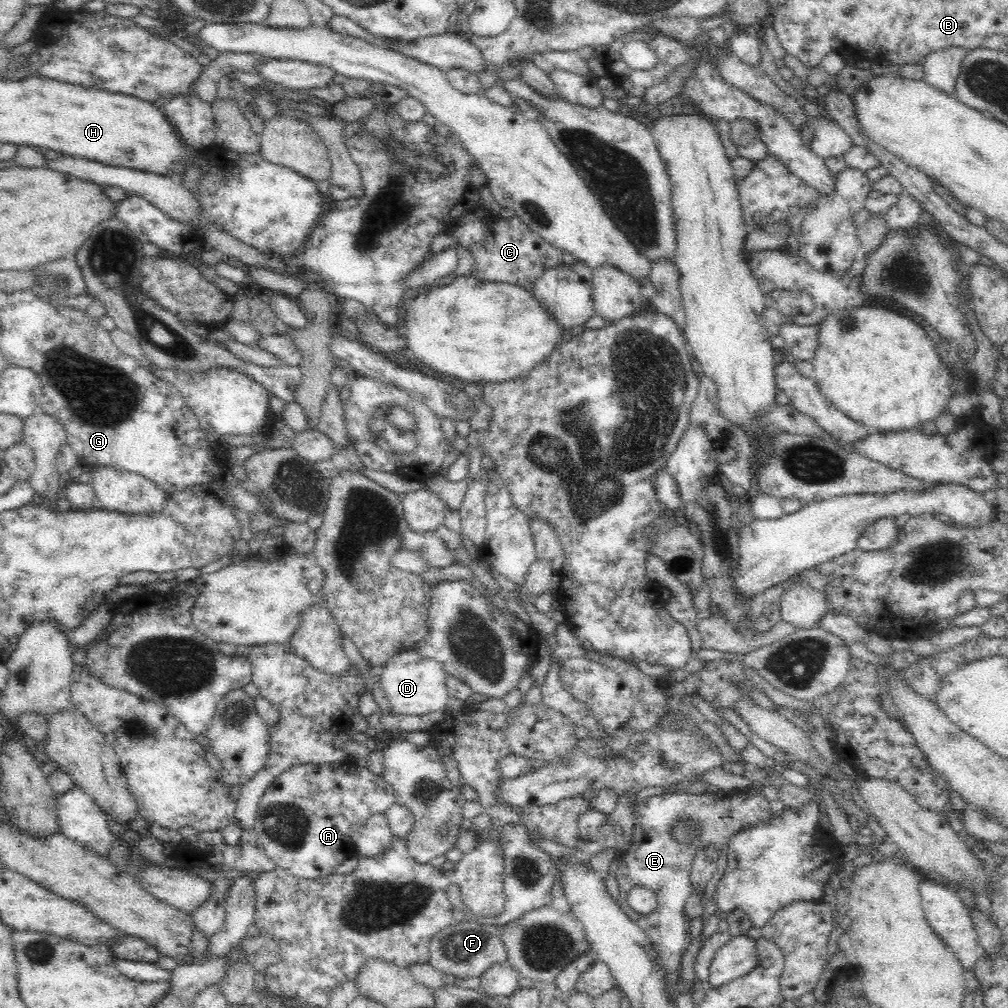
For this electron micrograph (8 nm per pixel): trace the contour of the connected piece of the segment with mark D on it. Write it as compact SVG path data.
M415 649L394 655L380 670L381 689L390 707L398 715L424 715L445 711L450 698L447 689L447 674L443 665L432 658L424 658Z

